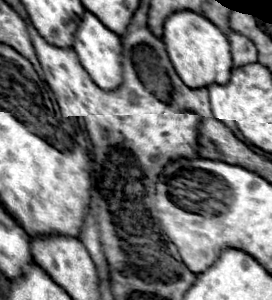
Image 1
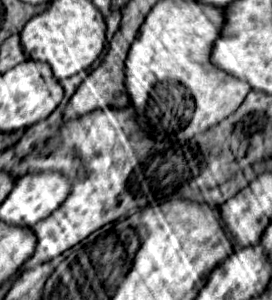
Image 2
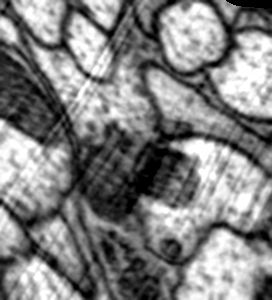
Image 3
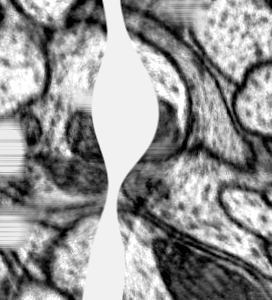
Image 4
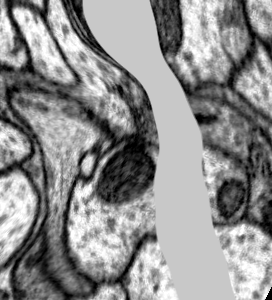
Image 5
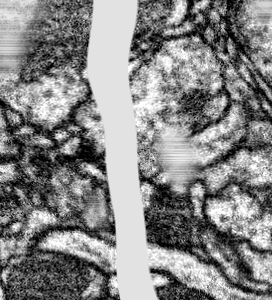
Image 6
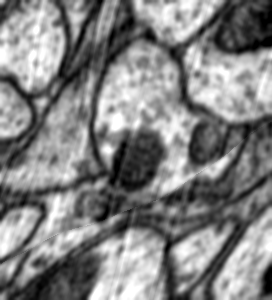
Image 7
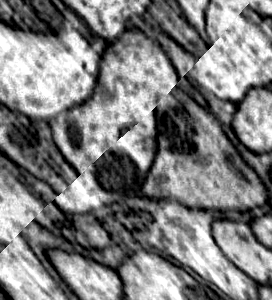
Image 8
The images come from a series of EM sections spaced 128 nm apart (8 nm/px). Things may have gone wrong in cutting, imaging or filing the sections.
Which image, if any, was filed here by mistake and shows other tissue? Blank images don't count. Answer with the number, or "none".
6

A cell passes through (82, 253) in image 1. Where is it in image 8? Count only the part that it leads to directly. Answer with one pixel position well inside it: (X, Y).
(98, 289)

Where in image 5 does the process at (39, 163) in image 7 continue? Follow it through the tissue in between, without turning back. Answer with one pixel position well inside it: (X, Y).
(68, 136)

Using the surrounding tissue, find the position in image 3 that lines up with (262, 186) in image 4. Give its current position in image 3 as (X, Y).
(111, 35)

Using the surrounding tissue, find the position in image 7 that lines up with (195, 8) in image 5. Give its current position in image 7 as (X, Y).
(123, 289)

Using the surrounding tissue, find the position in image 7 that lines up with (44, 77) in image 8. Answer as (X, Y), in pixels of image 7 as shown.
(225, 93)

